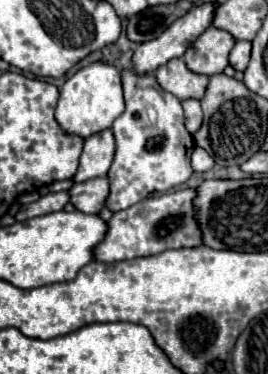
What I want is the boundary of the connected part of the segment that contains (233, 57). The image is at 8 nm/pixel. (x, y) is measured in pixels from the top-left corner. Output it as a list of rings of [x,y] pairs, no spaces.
[[[236,41],[232,51],[230,51],[230,65],[236,71],[244,71],[248,67],[248,59],[250,59],[250,41]]]

